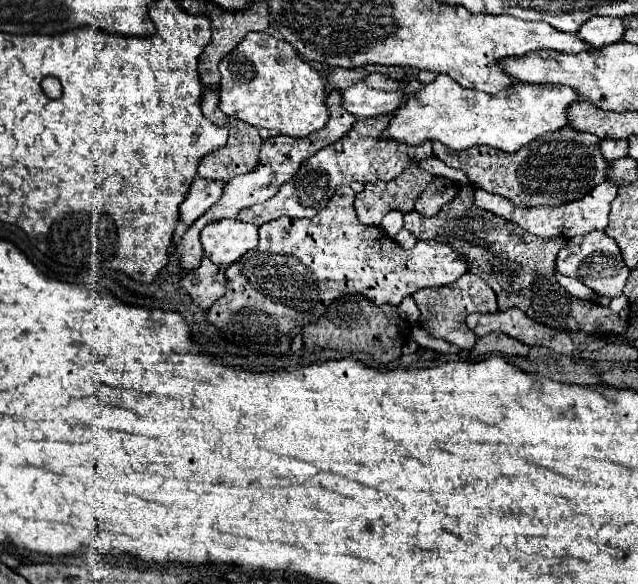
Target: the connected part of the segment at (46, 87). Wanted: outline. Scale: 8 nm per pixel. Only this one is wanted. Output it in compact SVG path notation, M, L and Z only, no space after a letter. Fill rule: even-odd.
M45 77L43 81L41 81L41 87L43 87L43 91L45 91L45 95L49 97L49 99L59 99L61 97L61 83L59 83L59 79L55 79L55 77Z

